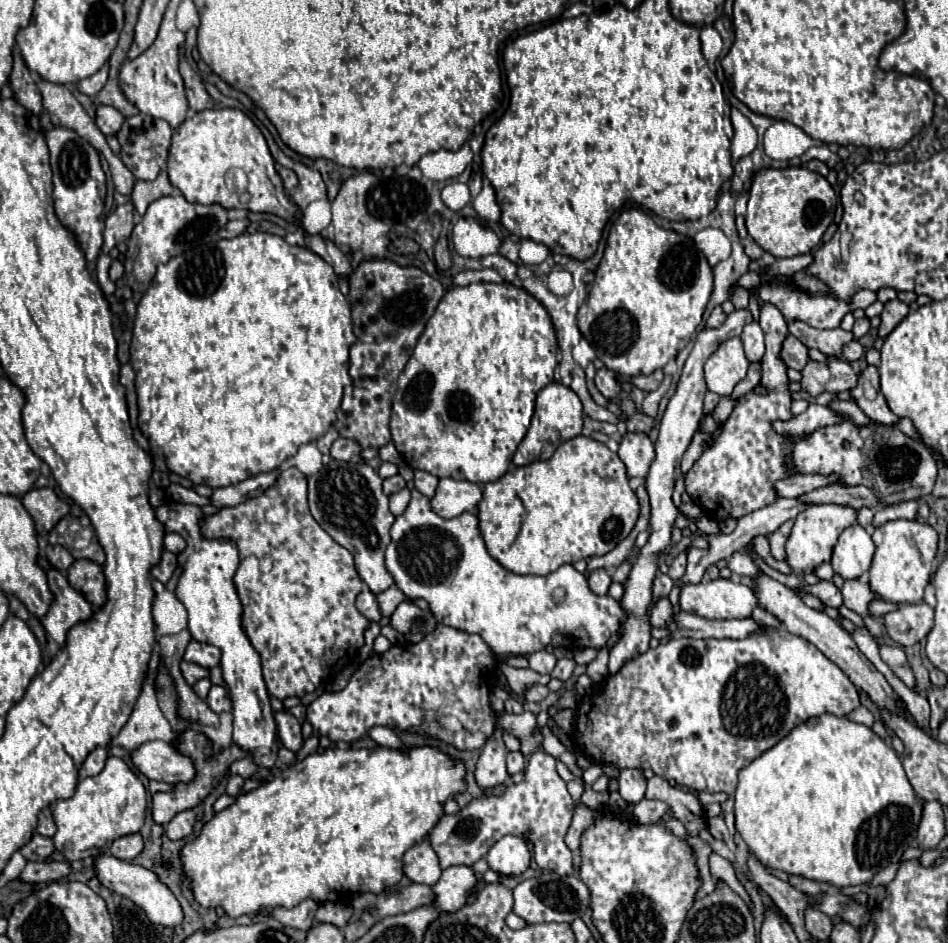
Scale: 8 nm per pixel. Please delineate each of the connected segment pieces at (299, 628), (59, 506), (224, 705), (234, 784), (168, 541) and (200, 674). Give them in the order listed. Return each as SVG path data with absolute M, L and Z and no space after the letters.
M288 467L280 471L276 483L262 495L234 507L222 507L218 513L204 515L200 521L204 539L230 539L238 545L240 567L234 575L234 583L244 607L242 625L250 643L260 653L268 695L278 699L314 693L350 657L354 657L354 653L358 653L364 645L364 629L370 623L354 605L356 595L362 589L354 557L314 521L308 511L306 495L306 475L296 467Z
M50 487L30 489L22 495L22 505L30 513L40 535L44 535L44 529L50 531L70 511L68 503L64 503Z
M212 685L208 697L206 697L206 703L208 707L214 711L214 713L220 713L220 711L230 711L232 709L232 703L230 703L230 695L224 687L220 685Z
M230 775L228 783L226 783L226 795L230 795L230 797L240 795L242 793L242 785L244 785L244 779L240 775Z
M167 533L164 537L163 543L166 550L175 554L179 551L183 551L186 546L185 540L177 533Z
M180 663L180 671L182 671L182 675L184 675L184 679L186 679L186 683L188 685L192 685L192 683L196 683L198 679L204 679L204 677L208 677L208 669L204 669L204 667L196 667L196 663Z

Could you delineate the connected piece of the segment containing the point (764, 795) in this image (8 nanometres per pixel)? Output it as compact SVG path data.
M824 713L820 717L812 717L806 723L794 727L780 743L776 743L772 749L764 751L758 759L754 759L748 767L744 767L738 773L738 787L736 787L736 831L742 835L742 839L746 841L746 845L750 847L750 851L758 857L758 861L762 861L770 869L786 871L788 875L802 875L802 877L814 879L814 881L824 881L824 883L830 883L834 887L850 887L850 885L870 883L872 877L878 871L882 871L890 863L896 863L902 857L902 853L910 845L914 845L916 829L918 829L918 823L922 819L922 807L924 807L922 799L914 793L912 785L908 783L904 767L902 767L898 755L894 753L894 749L890 745L886 745L866 725L854 723L854 721L846 719L846 717L836 717L836 715Z

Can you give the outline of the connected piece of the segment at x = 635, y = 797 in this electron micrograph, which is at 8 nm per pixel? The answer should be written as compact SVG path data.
M624 769L618 775L618 793L622 795L622 799L630 805L638 803L640 799L644 799L644 791L646 791L646 779L642 777L640 769Z

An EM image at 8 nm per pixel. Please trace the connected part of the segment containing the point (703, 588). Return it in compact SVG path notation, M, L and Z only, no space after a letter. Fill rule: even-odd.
M732 579L684 585L678 599L680 611L704 619L744 619L758 605L754 591Z

